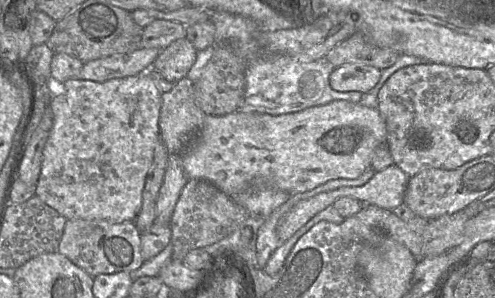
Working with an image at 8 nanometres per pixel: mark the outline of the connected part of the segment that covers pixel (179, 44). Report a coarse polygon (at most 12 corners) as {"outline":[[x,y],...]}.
{"outline":[[183,37],[162,49],[152,67],[177,82],[197,58]]}

